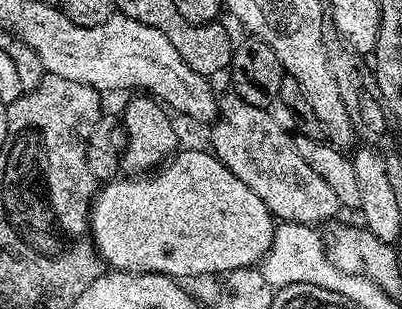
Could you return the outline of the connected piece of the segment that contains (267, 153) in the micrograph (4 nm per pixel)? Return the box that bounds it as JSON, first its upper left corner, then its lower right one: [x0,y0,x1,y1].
[209,92,340,226]

